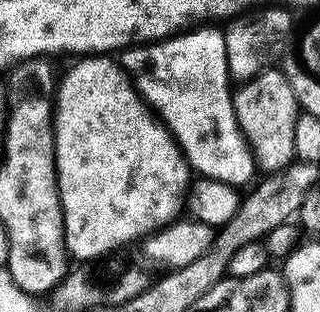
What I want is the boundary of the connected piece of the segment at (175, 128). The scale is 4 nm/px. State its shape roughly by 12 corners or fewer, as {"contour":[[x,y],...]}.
{"contour":[[225,33],[121,51],[191,171],[242,188],[256,157]]}

